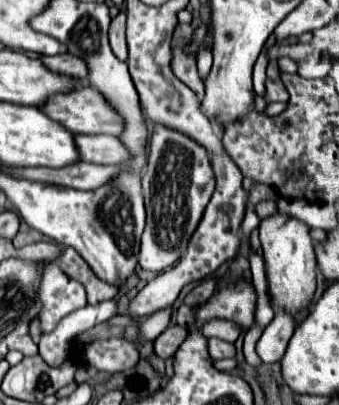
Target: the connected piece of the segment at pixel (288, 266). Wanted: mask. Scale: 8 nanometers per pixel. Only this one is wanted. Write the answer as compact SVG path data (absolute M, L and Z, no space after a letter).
M274 212L272 216L260 220L258 232L264 250L268 290L272 302L278 306L292 306L292 310L298 312L308 304L308 300L316 290L316 254L314 254L314 238L310 234L310 226L288 214Z

